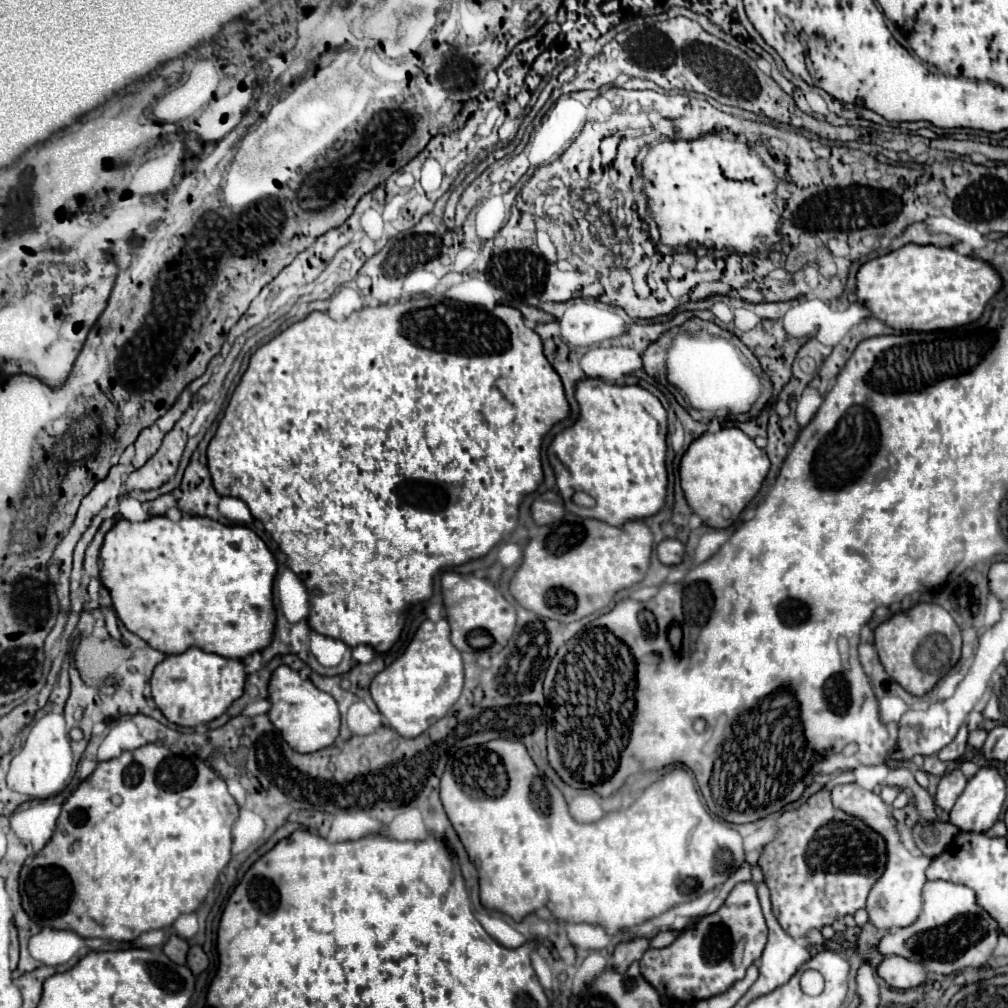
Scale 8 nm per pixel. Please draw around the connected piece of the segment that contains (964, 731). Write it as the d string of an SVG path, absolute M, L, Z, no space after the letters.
M964 724L964 726L958 730L958 736L956 736L946 748L942 748L942 750L938 752L940 760L944 760L944 762L958 760L958 758L964 754L964 750L966 750L966 740L968 740L968 726Z

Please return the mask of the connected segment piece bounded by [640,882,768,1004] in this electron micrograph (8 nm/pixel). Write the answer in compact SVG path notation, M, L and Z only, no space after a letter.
M740 882L734 886L726 904L718 912L706 916L694 926L688 926L668 948L648 948L640 960L640 972L660 996L684 1004L698 1002L722 994L736 980L742 980L748 966L762 956L766 936L768 928L758 902L756 886L752 882Z

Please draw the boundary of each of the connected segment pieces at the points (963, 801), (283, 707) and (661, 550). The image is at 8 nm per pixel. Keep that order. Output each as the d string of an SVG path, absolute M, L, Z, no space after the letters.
M984 766L968 780L950 812L950 822L962 832L986 832L998 820L1004 800L1004 776L996 768Z
M276 668L276 676L272 676L272 692L268 696L272 702L270 720L284 734L284 740L300 754L316 752L330 746L340 734L340 710L336 700L318 690L310 680L302 680L296 670Z
M666 538L658 544L656 548L656 554L660 558L662 564L666 566L676 566L682 562L682 556L684 556L684 544L680 540L674 540L674 538Z

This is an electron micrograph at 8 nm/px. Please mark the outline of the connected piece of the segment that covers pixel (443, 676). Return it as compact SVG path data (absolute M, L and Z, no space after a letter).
M446 618L436 624L426 620L414 634L406 652L372 680L372 698L380 714L404 738L416 738L434 722L446 716L456 704L464 686L462 654L450 642L450 626Z

